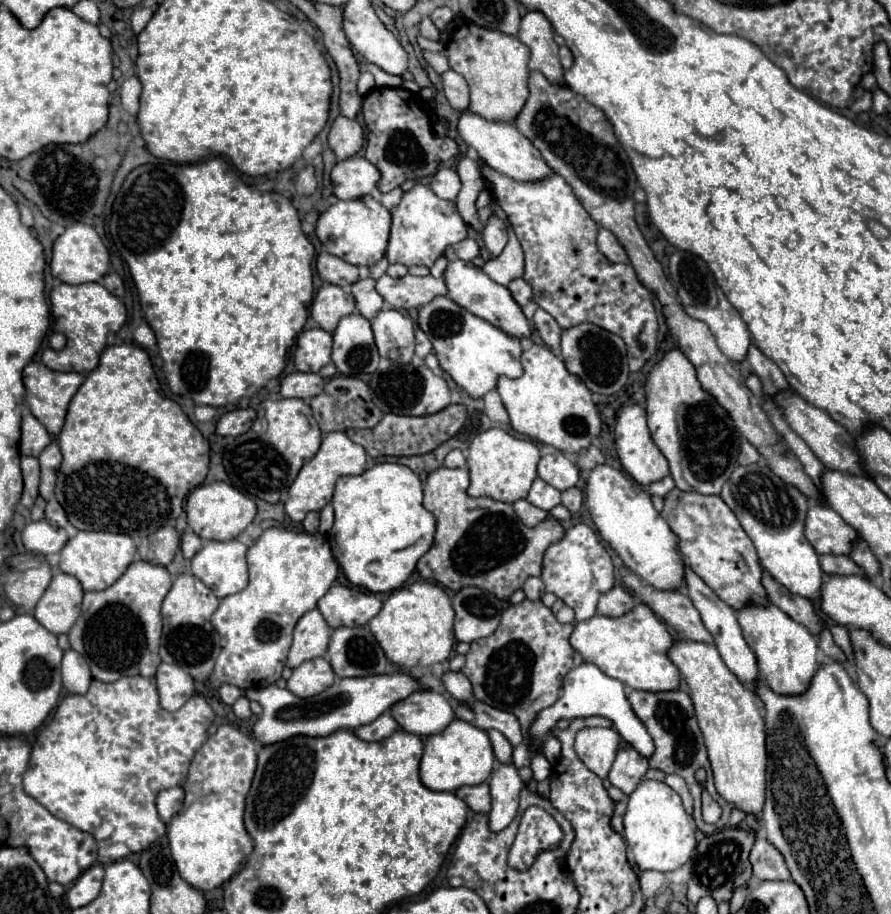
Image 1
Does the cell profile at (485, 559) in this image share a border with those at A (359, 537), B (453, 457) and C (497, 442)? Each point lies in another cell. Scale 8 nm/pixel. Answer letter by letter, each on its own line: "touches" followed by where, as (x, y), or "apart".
A: touches (435, 526)
B: touches (453, 467)
C: touches (483, 496)

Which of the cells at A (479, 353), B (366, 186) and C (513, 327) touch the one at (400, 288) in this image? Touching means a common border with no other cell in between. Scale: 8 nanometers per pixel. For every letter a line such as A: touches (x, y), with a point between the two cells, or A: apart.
A: touches (431, 300)
B: apart
C: touches (445, 285)

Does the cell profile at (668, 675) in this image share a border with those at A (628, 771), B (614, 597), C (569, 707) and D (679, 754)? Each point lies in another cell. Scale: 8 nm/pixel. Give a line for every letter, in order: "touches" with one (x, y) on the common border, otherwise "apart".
A: apart
B: touches (618, 616)
C: touches (607, 674)
D: touches (653, 691)

